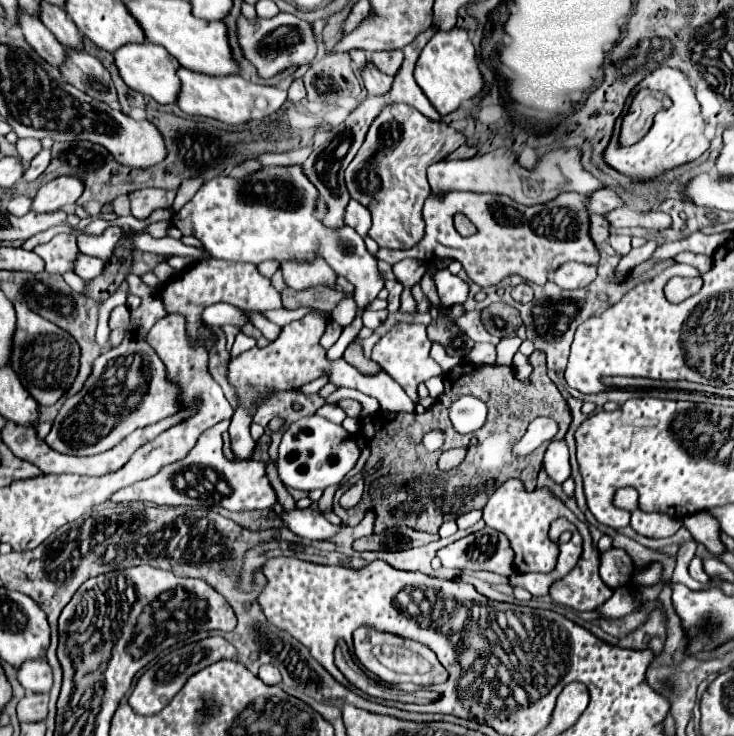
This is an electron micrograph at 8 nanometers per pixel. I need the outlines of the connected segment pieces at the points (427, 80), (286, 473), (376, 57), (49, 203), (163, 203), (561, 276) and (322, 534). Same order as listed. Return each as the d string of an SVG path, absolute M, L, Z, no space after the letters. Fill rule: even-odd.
M456 27L450 31L438 31L422 49L420 59L414 69L414 77L418 87L430 99L434 109L440 115L446 115L458 109L464 101L472 99L482 89L482 75L476 63L474 45L464 27Z
M318 415L290 423L282 435L282 443L278 451L280 455L276 465L282 483L302 491L326 489L330 485L338 485L360 457L356 437L350 435L342 425L330 423L328 419Z
M394 49L394 51L378 51L378 53L372 53L372 63L386 75L394 75L400 65L402 65L402 59L404 59L404 53L400 49Z
M58 177L42 185L32 201L32 209L38 213L52 213L64 205L76 203L82 195L84 185L78 177Z
M138 189L130 191L130 213L138 219L148 217L154 209L158 207L172 207L174 203L174 191L164 191L164 189Z
M566 263L562 265L552 281L560 287L560 289L582 289L586 285L592 283L592 279L596 277L596 267L594 265L580 265L580 263Z
M292 509L284 515L284 525L290 527L296 535L312 541L328 541L340 533L342 525L334 525L322 517L320 511L310 509Z

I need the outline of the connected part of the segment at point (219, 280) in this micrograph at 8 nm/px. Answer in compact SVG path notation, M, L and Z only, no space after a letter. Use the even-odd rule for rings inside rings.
M202 259L192 263L184 273L172 277L158 293L162 297L166 313L182 313L186 317L186 333L190 333L190 341L194 345L206 345L206 351L210 351L216 343L216 333L204 325L202 311L218 301L226 301L232 305L238 305L246 311L266 311L266 309L280 309L280 293L272 287L270 279L262 277L256 271L256 265L252 263L230 263L230 261L218 261L218 259Z

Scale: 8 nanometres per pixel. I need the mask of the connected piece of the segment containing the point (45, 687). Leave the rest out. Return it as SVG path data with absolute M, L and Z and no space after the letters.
M44 659L26 661L18 669L18 681L30 693L50 693L50 689L52 689L52 669Z

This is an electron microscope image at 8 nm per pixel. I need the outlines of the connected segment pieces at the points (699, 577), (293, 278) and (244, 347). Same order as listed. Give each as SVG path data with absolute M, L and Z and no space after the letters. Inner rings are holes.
M694 557L692 561L690 561L688 571L691 577L694 577L696 581L700 581L700 583L708 583L710 581L710 577L704 573L704 569L702 569L702 559L700 557Z
M282 263L282 275L284 275L284 283L292 289L304 291L308 287L314 285L326 285L332 287L336 283L336 273L328 267L328 265L298 265L298 263Z
M242 331L236 335L236 341L234 341L234 347L232 347L232 351L230 351L230 359L234 359L234 357L238 357L240 353L244 353L244 351L248 351L248 349L252 349L256 345L256 341L252 339L252 337L248 337L248 335L244 335Z

